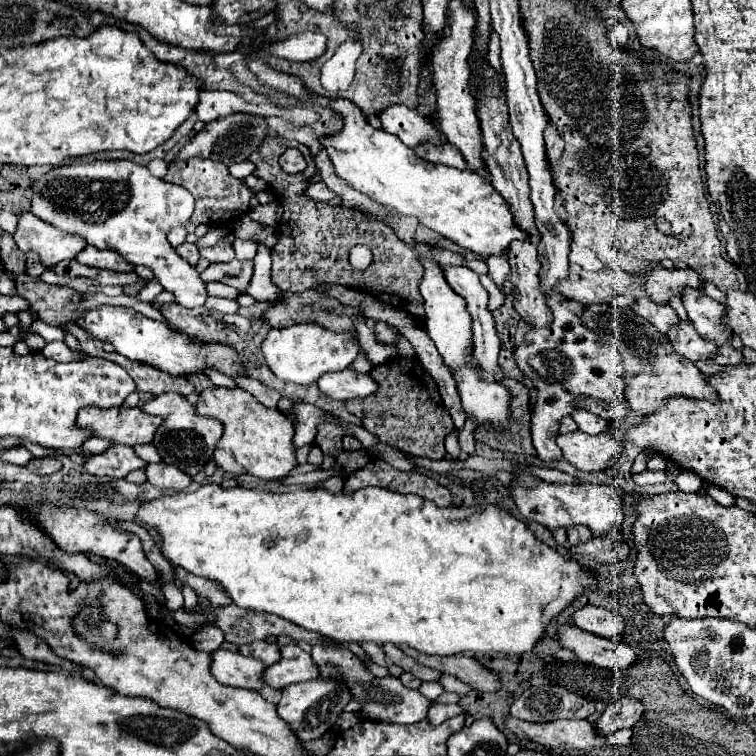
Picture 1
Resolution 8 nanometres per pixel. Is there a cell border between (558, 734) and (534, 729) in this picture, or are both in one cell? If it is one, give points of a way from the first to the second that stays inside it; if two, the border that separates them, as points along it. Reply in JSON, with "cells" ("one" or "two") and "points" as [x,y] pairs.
{"cells":"one","points":[[546,734]]}

